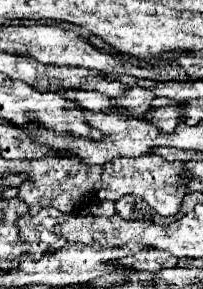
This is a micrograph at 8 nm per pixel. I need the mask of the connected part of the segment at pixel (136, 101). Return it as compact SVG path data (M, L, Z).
M131 86L129 90L125 90L123 96L111 98L111 104L119 106L123 110L123 114L127 114L127 116L141 118L145 112L149 112L153 98L155 96L149 90L143 90L139 86Z

